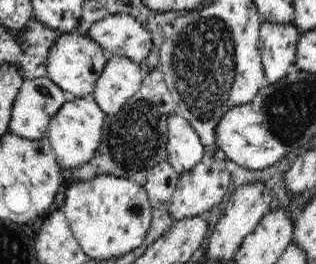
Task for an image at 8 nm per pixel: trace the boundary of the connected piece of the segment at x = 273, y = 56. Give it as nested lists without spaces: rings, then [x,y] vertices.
[[[290,24],[260,25],[259,51],[266,84],[273,85],[296,68],[297,42],[300,33]]]

